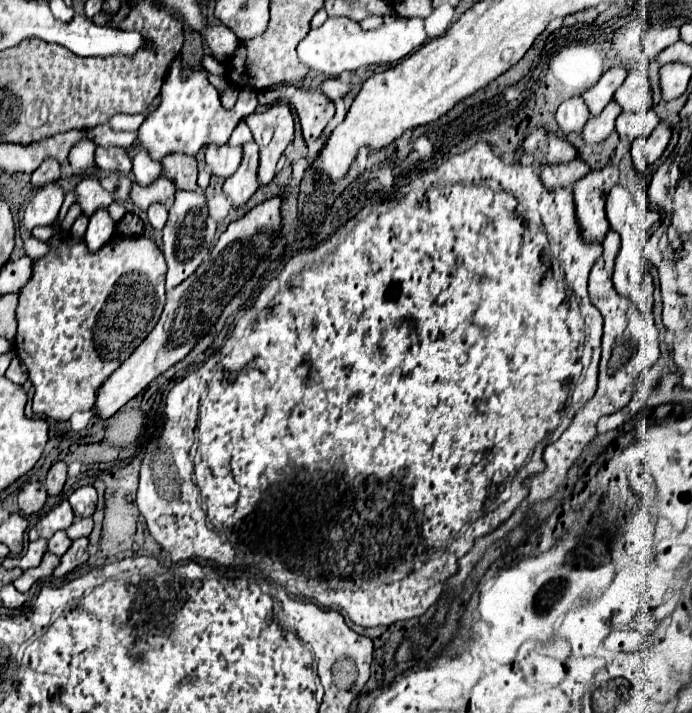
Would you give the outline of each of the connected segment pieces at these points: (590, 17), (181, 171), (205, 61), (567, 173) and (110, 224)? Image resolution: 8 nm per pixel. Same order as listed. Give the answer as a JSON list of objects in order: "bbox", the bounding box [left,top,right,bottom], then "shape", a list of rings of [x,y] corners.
[{"bbox":[564,8,598,24],"shape":[[[588,8],[588,10],[582,10],[582,12],[578,12],[578,14],[572,14],[572,16],[564,18],[564,22],[566,22],[566,24],[576,24],[576,22],[594,22],[596,16],[598,16],[596,8]]]},{"bbox":[162,152,196,190],"shape":[[[172,152],[164,156],[162,168],[166,170],[166,176],[174,180],[178,188],[184,190],[196,190],[196,158],[182,152]]]},{"bbox":[200,56,226,76],"shape":[[[204,56],[204,58],[202,58],[202,62],[200,62],[200,66],[202,66],[204,70],[212,72],[212,74],[226,76],[226,64],[224,64],[224,62],[220,62],[220,60],[216,60],[216,58],[212,58],[212,56]]]},{"bbox":[540,158,590,190],"shape":[[[574,158],[572,162],[540,166],[540,178],[548,190],[552,188],[572,188],[572,184],[590,172],[590,166],[582,158]]]},{"bbox":[86,208,114,252],"shape":[[[100,208],[96,210],[92,216],[90,216],[90,224],[88,224],[88,230],[86,230],[86,246],[96,252],[100,246],[104,246],[110,236],[114,232],[114,220],[110,218],[108,214],[108,208]]]}]

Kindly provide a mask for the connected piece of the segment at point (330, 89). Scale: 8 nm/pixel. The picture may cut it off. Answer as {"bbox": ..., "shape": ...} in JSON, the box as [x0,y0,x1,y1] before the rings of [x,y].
{"bbox":[324,80,350,98],"shape":[[[326,80],[324,92],[326,92],[326,96],[330,96],[330,98],[342,98],[344,94],[350,92],[350,86],[346,86],[346,84],[340,82],[340,80]]]}

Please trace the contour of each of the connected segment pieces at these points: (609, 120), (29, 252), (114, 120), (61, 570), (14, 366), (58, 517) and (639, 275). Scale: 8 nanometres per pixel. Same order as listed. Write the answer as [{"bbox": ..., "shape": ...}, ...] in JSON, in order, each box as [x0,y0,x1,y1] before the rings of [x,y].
[{"bbox":[582,100,622,142],"shape":[[[610,100],[610,104],[598,116],[590,116],[586,126],[582,128],[584,142],[604,142],[612,134],[614,120],[620,112],[622,108],[616,104],[616,100]]]},{"bbox":[24,236,48,260],"shape":[[[30,236],[28,240],[24,240],[24,254],[26,254],[28,258],[36,260],[36,258],[40,258],[44,252],[48,252],[48,244],[46,244],[46,242],[36,240],[34,236]]]},{"bbox":[109,95,160,131],"shape":[[[158,95],[144,113],[135,115],[116,114],[109,120],[109,125],[115,131],[135,131],[144,119],[158,107],[159,103],[160,96]]]},{"bbox":[54,538,88,578],"shape":[[[78,538],[72,542],[72,546],[66,550],[66,554],[60,558],[60,564],[54,568],[54,576],[62,578],[64,574],[72,572],[76,566],[84,564],[88,560],[88,538]]]},{"bbox":[4,356,28,384],"shape":[[[14,356],[4,376],[6,376],[8,380],[12,380],[14,384],[24,384],[24,382],[28,380],[28,370],[24,368],[24,362],[22,362],[18,356]]]},{"bbox":[28,500,74,540],"shape":[[[64,500],[56,508],[52,508],[44,518],[40,518],[38,524],[30,528],[28,536],[30,536],[30,540],[36,540],[36,538],[48,540],[54,532],[66,530],[72,522],[74,522],[74,512],[72,512],[70,504]]]},{"bbox":[606,160,658,296],"shape":[[[626,160],[626,164],[622,164],[620,170],[620,180],[616,184],[616,188],[612,188],[606,194],[606,216],[610,222],[610,228],[614,232],[620,234],[622,238],[622,248],[616,256],[616,266],[614,266],[614,288],[616,292],[624,294],[624,296],[632,296],[632,292],[636,292],[642,286],[642,280],[647,272],[646,259],[644,257],[644,247],[650,238],[652,226],[658,222],[658,212],[648,208],[650,198],[648,198],[648,190],[644,190],[640,186],[640,176],[634,168],[634,164],[630,164],[630,160]]]}]

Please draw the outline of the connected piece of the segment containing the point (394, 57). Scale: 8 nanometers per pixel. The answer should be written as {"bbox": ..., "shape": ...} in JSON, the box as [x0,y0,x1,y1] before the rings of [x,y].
{"bbox":[298,14,425,76],"shape":[[[389,14],[384,17],[379,32],[364,31],[358,22],[348,18],[328,18],[320,28],[312,28],[300,42],[298,56],[310,70],[324,72],[326,76],[340,76],[342,72],[356,72],[362,66],[376,70],[386,64],[396,64],[425,42],[424,20],[418,17],[402,18]]]}

